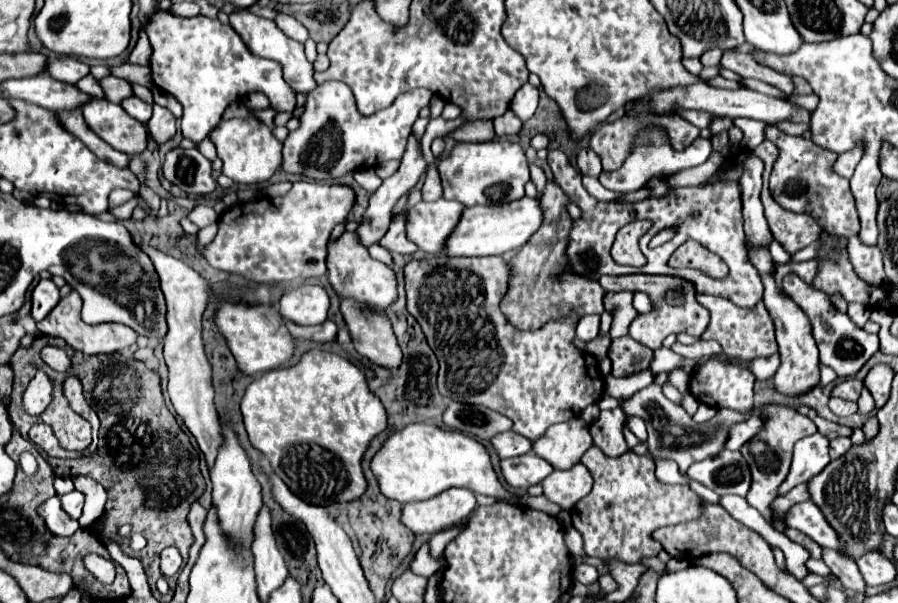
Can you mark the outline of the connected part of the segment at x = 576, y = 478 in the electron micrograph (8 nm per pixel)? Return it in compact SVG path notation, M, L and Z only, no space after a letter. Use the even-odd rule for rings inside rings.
M576 463L572 469L566 471L552 471L542 481L544 497L562 509L572 509L582 497L586 497L592 489L592 475L582 465Z

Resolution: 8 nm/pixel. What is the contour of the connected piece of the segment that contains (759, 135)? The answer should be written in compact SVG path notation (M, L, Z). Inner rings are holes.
M736 117L734 125L740 127L746 133L746 149L754 149L756 145L760 145L764 141L764 123L762 121L752 121L752 119L742 119Z

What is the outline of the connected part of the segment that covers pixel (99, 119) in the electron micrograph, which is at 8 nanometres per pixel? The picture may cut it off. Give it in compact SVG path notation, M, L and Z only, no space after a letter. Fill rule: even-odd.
M92 99L82 107L84 121L114 149L138 155L146 149L146 127L132 119L120 105L108 103L106 99Z

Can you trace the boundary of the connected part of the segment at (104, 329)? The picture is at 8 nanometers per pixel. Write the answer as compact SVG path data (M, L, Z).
M72 291L70 295L62 297L60 303L52 309L52 313L48 313L48 317L44 321L38 323L38 329L44 335L52 335L52 337L60 337L64 339L72 349L82 351L86 355L94 355L94 353L112 353L112 351L122 351L126 347L130 347L136 341L136 333L120 323L100 323L100 325L86 325L80 319L80 309L82 309L82 297Z

